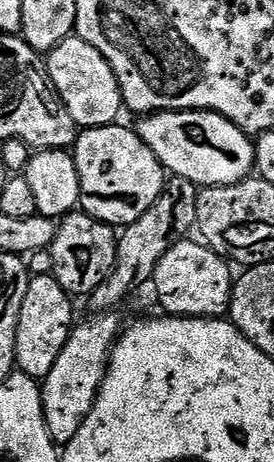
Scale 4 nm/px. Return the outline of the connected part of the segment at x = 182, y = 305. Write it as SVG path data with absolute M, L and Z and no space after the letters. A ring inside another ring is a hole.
M202 240L179 241L161 259L155 268L153 286L159 296L159 305L164 314L177 317L218 317L228 312L233 284L232 266L227 258L214 253L211 246Z

